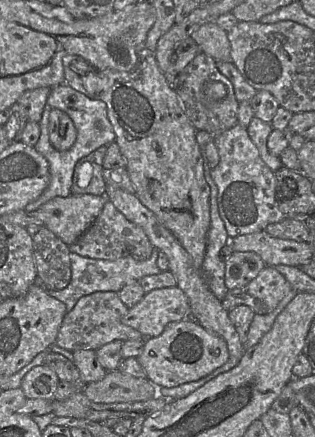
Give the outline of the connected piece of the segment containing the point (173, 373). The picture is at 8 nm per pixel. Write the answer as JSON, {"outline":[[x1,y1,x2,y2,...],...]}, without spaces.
{"outline":[[187,317,169,323,159,336,146,338,144,348,136,359,146,372,147,379,156,387,176,387,207,376,228,361,229,352,222,337]]}

